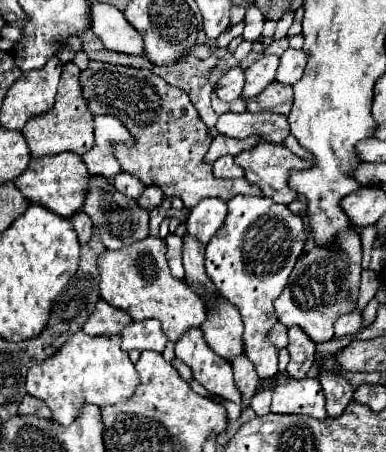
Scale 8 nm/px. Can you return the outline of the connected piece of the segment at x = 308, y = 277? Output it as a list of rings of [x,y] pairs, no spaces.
[[[345,233],[343,235],[343,251],[347,251],[347,255],[351,259],[351,267],[345,267],[345,263],[341,261],[339,255],[335,255],[323,247],[315,247],[309,253],[305,253],[297,261],[283,293],[275,299],[277,319],[285,327],[293,327],[293,325],[301,327],[315,343],[333,339],[335,319],[353,309],[351,297],[355,297],[359,293],[361,239],[357,233]]]

